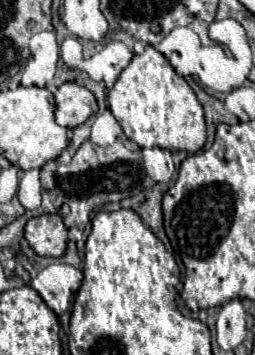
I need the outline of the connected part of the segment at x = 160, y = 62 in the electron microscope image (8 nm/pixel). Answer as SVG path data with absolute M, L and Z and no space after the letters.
M147 45L141 55L135 55L123 69L117 83L111 87L109 111L115 115L127 139L143 147L161 147L169 151L197 153L205 145L205 117L187 81L173 71L169 61L155 47Z

